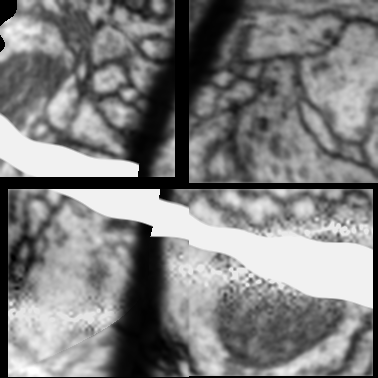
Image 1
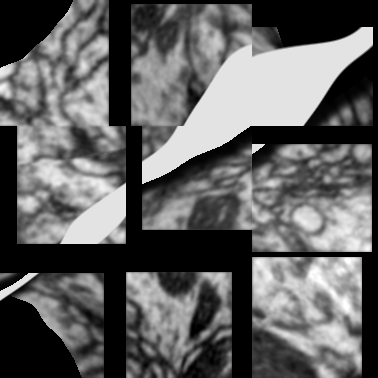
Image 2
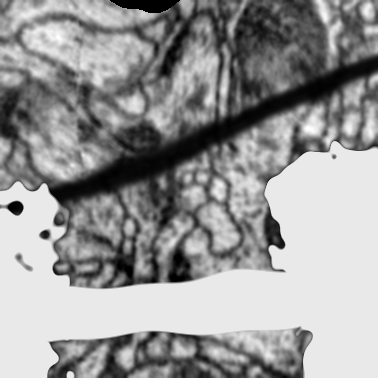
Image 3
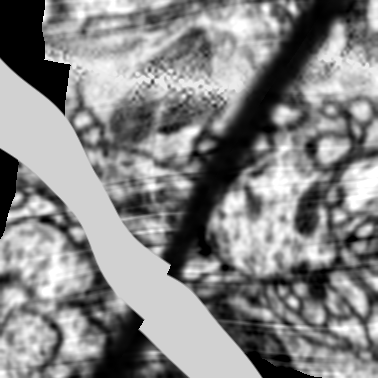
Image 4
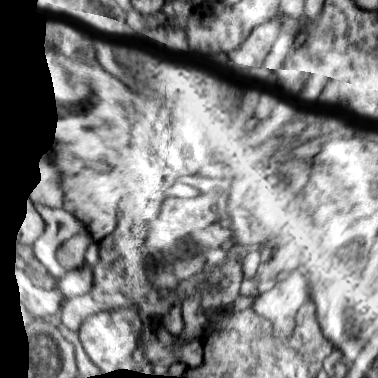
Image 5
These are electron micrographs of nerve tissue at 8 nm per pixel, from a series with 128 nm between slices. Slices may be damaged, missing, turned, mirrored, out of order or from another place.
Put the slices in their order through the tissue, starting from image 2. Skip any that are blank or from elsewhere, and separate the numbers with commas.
2, 5, 1, 3, 4

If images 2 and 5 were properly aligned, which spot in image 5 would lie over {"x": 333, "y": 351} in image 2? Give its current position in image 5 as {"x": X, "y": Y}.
{"x": 140, "y": 120}

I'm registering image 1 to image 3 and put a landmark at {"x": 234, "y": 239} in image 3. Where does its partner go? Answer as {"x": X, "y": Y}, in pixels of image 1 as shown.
{"x": 113, "y": 234}

